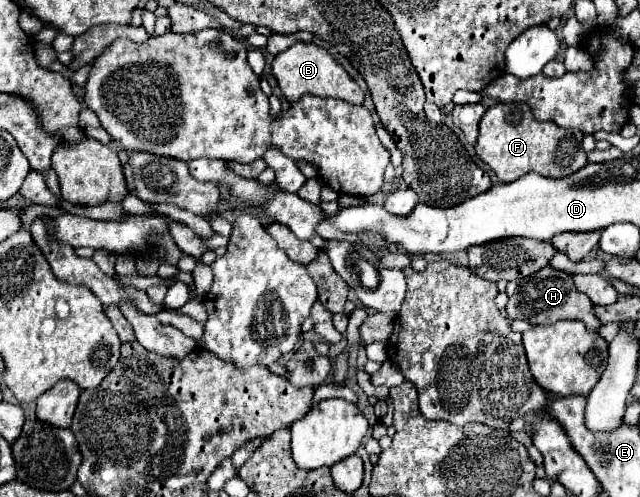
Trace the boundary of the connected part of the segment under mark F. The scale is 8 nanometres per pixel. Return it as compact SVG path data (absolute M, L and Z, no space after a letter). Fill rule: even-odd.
M497 103L485 111L479 123L475 151L501 183L511 183L529 171L561 179L587 165L581 139L583 133L579 129L563 129L551 121L537 121L525 103Z

